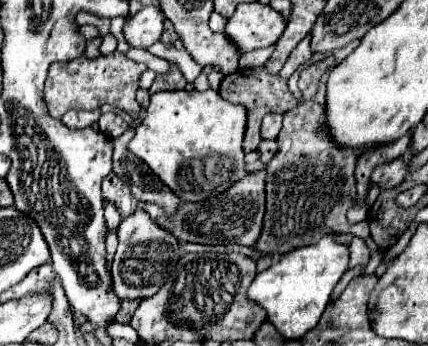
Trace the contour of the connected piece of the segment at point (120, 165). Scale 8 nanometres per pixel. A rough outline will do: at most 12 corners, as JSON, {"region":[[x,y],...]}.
{"region":[[135,130],[113,138],[113,170],[139,202],[173,216],[181,198],[127,150]]}

